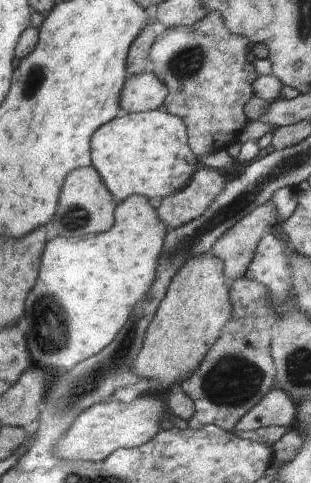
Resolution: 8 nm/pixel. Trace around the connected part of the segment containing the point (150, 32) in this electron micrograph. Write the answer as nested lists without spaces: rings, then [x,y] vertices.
[[[149,24],[138,38],[135,38],[129,52],[127,52],[126,77],[138,76],[139,74],[152,73],[150,62],[150,50],[155,42],[155,34],[152,24]]]

